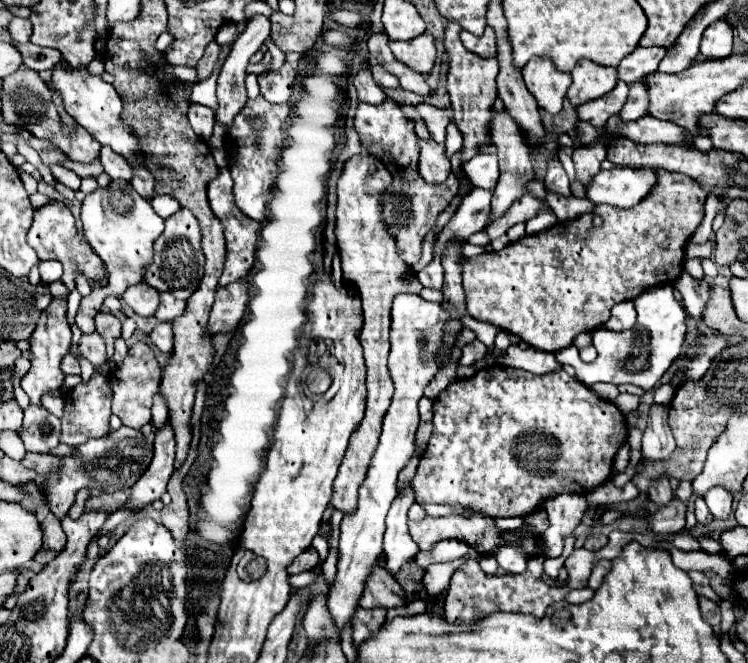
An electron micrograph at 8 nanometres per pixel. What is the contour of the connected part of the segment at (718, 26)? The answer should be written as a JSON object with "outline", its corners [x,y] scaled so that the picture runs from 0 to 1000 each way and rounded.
{"outline":[[[963,27],[941,45],[936,81],[947,90],[979,81],[979,39],[971,30]]]}

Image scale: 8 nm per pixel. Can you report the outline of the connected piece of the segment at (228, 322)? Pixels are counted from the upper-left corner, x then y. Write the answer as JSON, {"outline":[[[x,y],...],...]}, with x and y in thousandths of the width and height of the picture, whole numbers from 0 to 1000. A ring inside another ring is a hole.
{"outline":[[[321,422],[302,434],[291,431],[278,486],[278,501],[283,501],[283,507],[291,501],[307,501],[321,489],[332,459],[329,437],[332,437],[332,422]]]}

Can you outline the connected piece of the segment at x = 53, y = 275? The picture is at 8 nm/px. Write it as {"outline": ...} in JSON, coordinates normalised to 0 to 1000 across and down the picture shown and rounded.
{"outline":[[[64,392],[64,395],[53,395],[53,416],[59,428],[75,425],[83,419],[83,398],[78,392]]]}

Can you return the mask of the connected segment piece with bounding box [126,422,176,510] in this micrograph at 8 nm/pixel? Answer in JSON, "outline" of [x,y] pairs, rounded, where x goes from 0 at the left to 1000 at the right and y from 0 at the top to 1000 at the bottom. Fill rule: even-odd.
{"outline":[[[222,637],[217,646],[206,649],[206,691],[190,721],[176,733],[171,766],[187,769],[198,763],[203,754],[211,754],[222,742],[225,721],[233,709],[235,688],[235,664],[230,640]]]}

